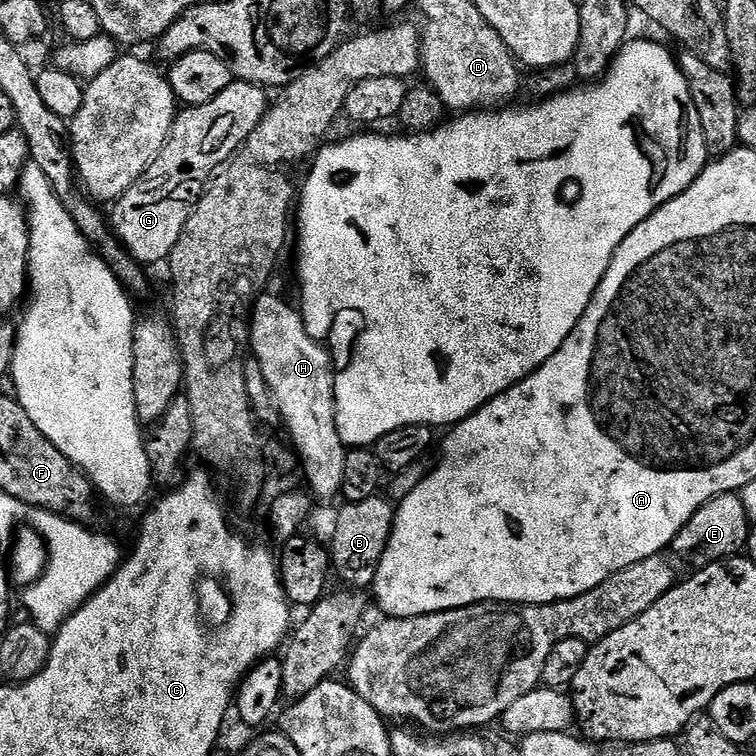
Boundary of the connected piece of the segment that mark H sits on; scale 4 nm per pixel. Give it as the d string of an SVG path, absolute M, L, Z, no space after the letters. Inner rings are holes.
M268 294L257 295L250 313L248 339L251 355L258 362L258 366L262 366L262 375L270 385L274 398L280 404L280 419L283 427L288 427L288 436L292 439L291 447L298 457L299 467L302 472L304 468L304 476L308 479L307 491L317 501L337 499L342 486L342 469L346 467L346 446L338 434L336 425L336 395L334 394L336 378L332 360L324 349L325 345L306 330L299 307L292 305L291 308L280 296L264 295Z

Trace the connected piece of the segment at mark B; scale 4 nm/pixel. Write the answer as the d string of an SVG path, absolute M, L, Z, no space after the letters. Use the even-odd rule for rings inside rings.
M384 494L366 498L366 502L345 503L343 507L336 516L336 529L332 532L332 544L330 543L332 568L335 575L337 572L348 583L345 585L349 589L368 590L375 585L382 554L386 554L396 508L393 501Z

